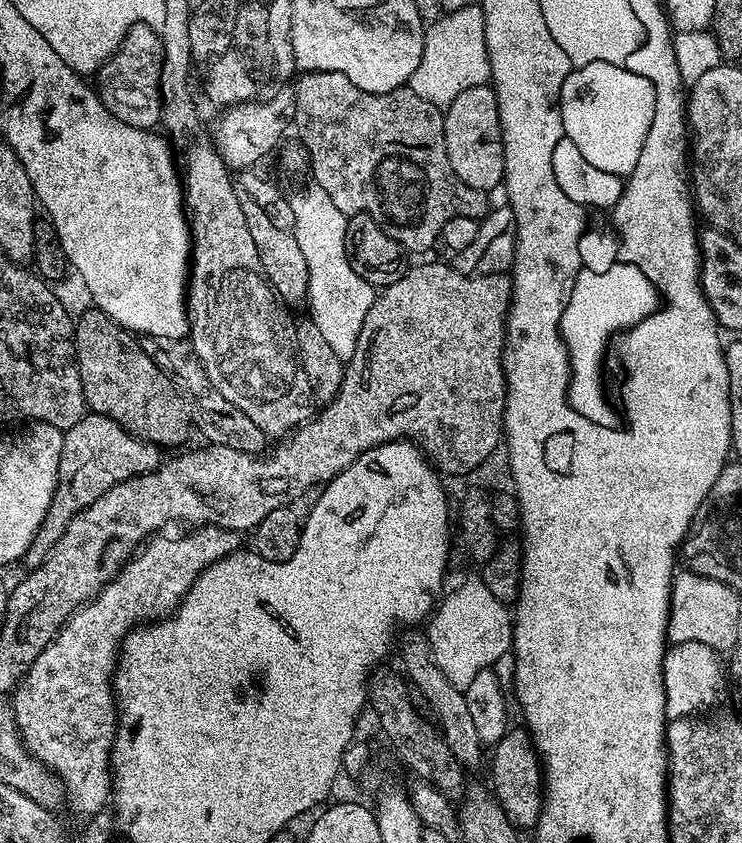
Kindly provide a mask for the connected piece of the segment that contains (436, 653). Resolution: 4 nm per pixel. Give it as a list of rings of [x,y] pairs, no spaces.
[[[480,578],[462,581],[446,596],[437,603],[430,617],[426,639],[432,647],[432,661],[438,670],[446,674],[455,688],[463,690],[474,682],[474,677],[482,670],[498,665],[496,663],[504,655],[509,655],[514,616],[509,605],[498,602]]]

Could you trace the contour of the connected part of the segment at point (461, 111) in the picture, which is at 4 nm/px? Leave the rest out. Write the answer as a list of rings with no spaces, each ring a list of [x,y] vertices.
[[[483,84],[462,90],[462,94],[443,109],[443,114],[446,154],[454,174],[479,192],[499,189],[504,183],[504,143],[495,87]]]

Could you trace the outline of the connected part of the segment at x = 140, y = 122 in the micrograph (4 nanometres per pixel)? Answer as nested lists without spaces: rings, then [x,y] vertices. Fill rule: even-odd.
[[[132,24],[124,35],[116,55],[104,61],[99,72],[95,73],[94,84],[100,101],[122,122],[135,128],[155,129],[162,120],[160,99],[160,75],[163,70],[164,47],[159,31],[151,24]]]

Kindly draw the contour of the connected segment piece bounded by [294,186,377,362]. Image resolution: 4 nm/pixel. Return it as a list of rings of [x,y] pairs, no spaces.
[[[315,186],[294,204],[296,237],[298,247],[306,258],[306,268],[310,270],[308,298],[310,319],[318,326],[319,332],[326,337],[326,343],[334,349],[338,358],[347,361],[358,346],[358,334],[370,306],[376,300],[377,289],[366,278],[354,274],[346,254],[346,226],[348,217],[330,202],[330,194]]]

